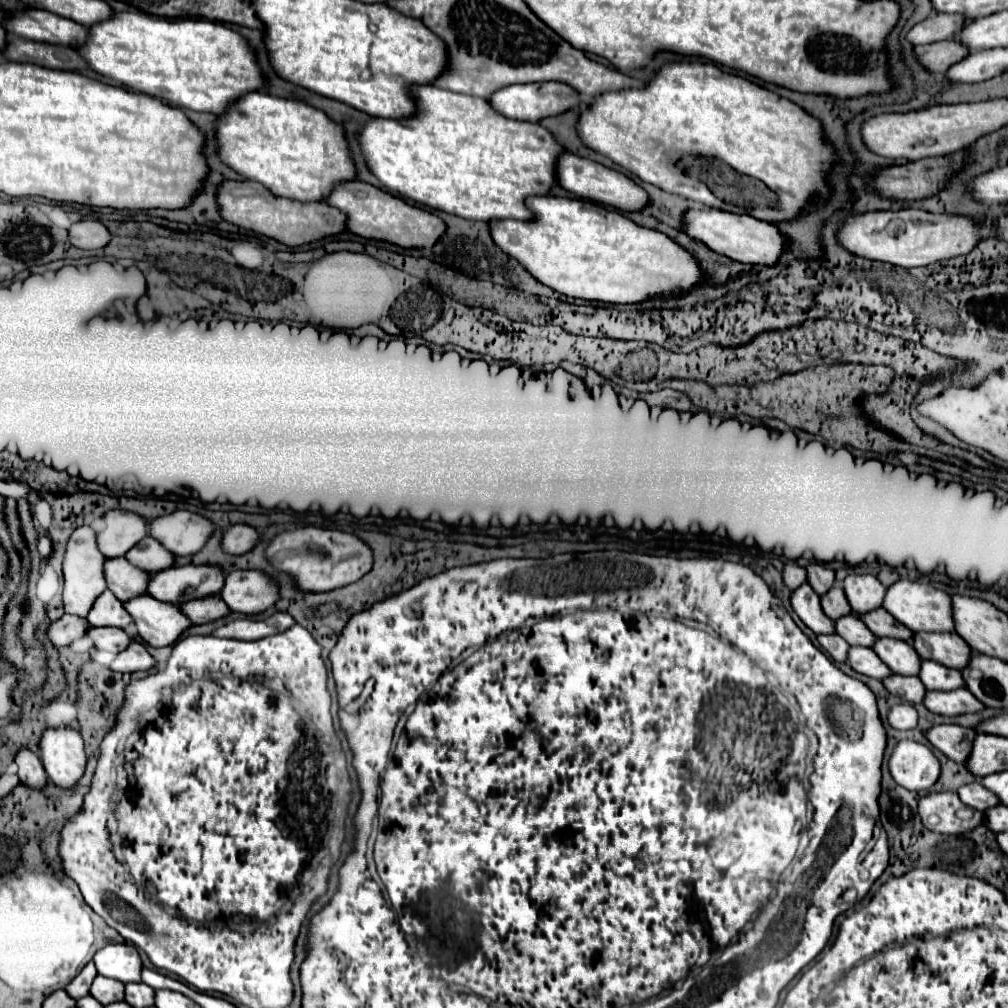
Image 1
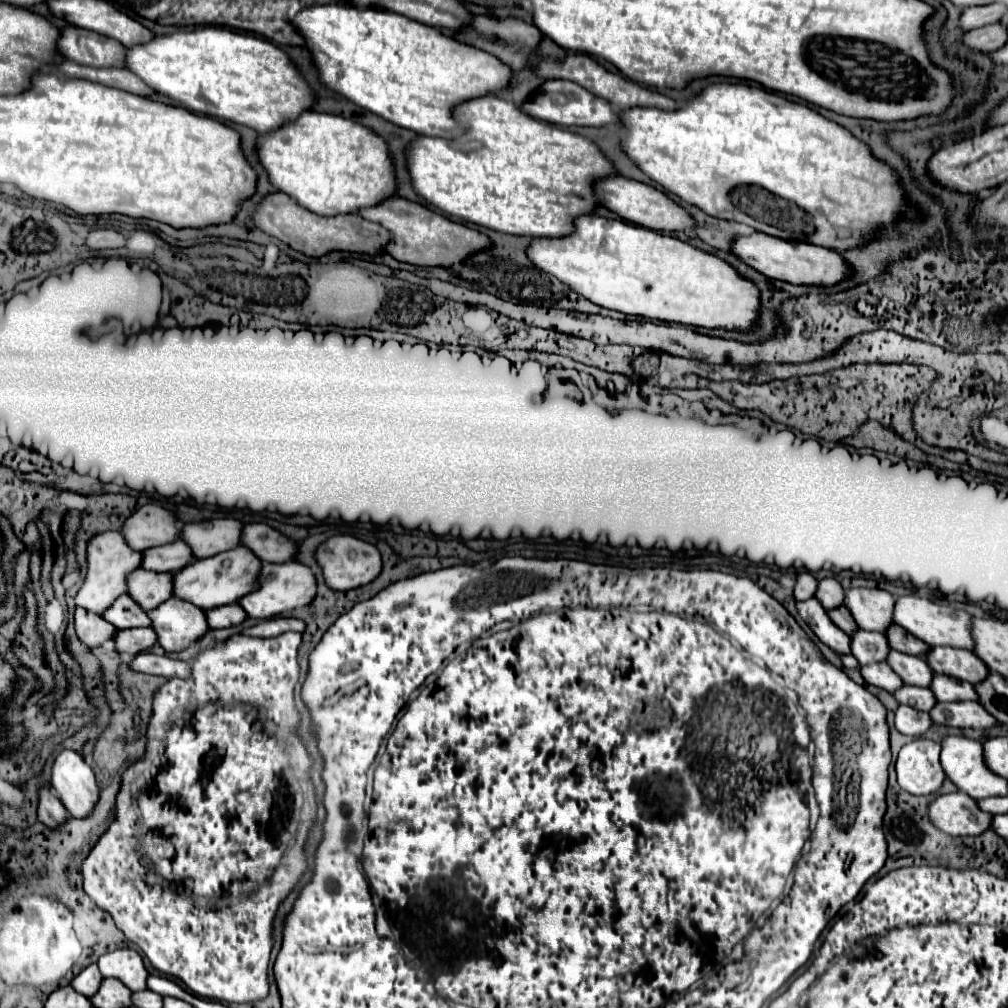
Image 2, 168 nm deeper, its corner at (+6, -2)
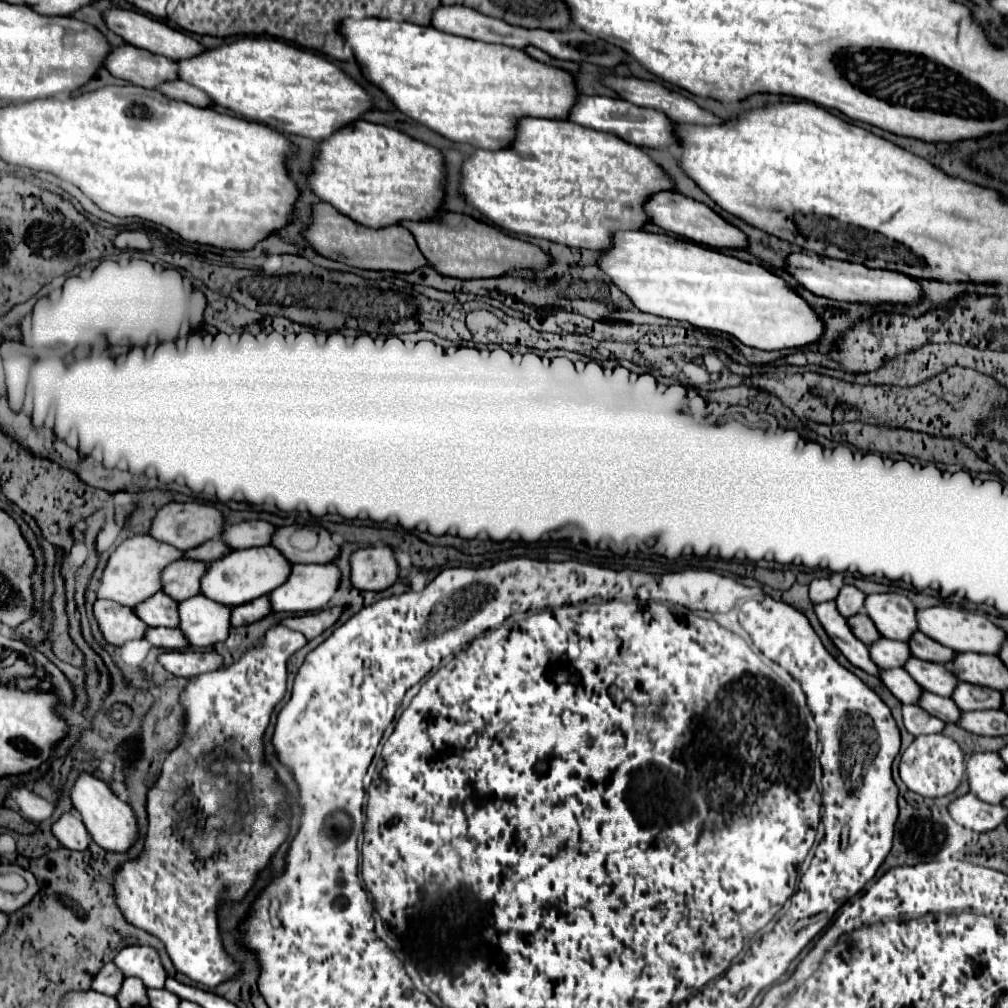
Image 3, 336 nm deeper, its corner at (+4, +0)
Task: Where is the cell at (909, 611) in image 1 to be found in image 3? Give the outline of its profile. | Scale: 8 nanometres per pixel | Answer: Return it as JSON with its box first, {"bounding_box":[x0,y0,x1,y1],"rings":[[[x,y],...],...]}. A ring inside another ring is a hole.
{"bounding_box":[917,606,1007,654],"rings":[[[931,606],[931,608],[917,610],[917,626],[923,634],[927,634],[935,642],[939,642],[955,652],[997,654],[1007,636],[1001,628],[997,628],[993,622],[989,622],[987,616],[973,614],[963,608],[949,608],[949,606]]]}

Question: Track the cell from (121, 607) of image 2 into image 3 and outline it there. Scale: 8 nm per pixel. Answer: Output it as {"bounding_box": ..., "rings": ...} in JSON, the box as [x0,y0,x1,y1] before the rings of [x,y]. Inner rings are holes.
{"bounding_box":[133,592,179,628],"rings":[[[157,592],[149,600],[143,600],[141,604],[137,604],[133,610],[147,626],[177,628],[179,618],[177,618],[175,606],[177,606],[175,600],[171,600],[169,596],[163,596],[163,592]]]}

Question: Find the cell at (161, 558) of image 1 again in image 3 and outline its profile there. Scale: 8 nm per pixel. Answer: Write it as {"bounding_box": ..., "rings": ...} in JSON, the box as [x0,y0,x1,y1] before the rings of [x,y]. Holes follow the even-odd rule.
{"bounding_box":[183,538,229,564],"rings":[[[213,538],[213,540],[207,540],[207,542],[199,544],[197,548],[191,548],[187,552],[183,552],[183,560],[199,560],[199,562],[209,564],[209,562],[217,560],[217,556],[225,556],[227,552],[229,552],[227,546],[221,540]]]}

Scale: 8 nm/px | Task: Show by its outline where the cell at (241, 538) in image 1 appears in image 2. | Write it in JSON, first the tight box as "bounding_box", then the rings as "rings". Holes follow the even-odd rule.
{"bounding_box":[241,524,297,562],"rings":[[[247,524],[241,544],[253,550],[265,562],[289,562],[295,560],[297,554],[297,542],[281,542],[281,532],[267,524]]]}

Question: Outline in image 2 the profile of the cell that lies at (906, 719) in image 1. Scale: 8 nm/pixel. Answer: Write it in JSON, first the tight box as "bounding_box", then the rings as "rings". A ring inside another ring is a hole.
{"bounding_box":[895,706,931,736],"rings":[[[899,706],[897,712],[895,712],[895,728],[901,732],[901,734],[907,734],[907,736],[923,736],[925,730],[929,730],[931,726],[931,718],[927,712],[919,712],[911,706]]]}

